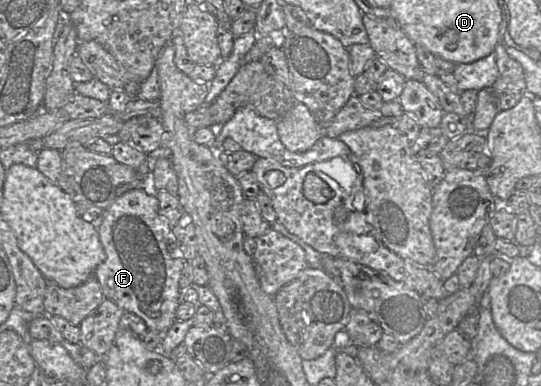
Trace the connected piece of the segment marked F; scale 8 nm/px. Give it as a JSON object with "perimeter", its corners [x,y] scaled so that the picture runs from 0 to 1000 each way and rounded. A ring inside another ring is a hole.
{"perimeter":[[[264,490],[238,492],[216,508],[203,528],[203,534],[194,541],[192,567],[189,580],[181,591],[181,604],[187,632],[196,658],[196,668],[189,681],[185,681],[177,692],[174,715],[185,736],[192,769],[207,777],[216,793],[220,793],[229,806],[244,808],[262,824],[277,858],[288,858],[294,863],[307,860],[325,832],[325,803],[333,782],[336,782],[333,769],[331,725],[342,671],[322,668],[309,648],[307,619],[311,617],[311,609],[318,604],[318,598],[311,570],[294,554],[294,521],[290,510],[272,503]]]}

